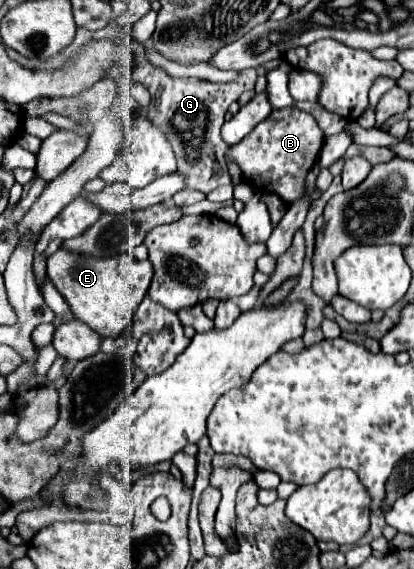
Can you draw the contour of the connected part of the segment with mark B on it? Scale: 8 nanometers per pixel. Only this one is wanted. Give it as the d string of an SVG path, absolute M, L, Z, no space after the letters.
M281 108L281 110L273 110L273 116L259 122L253 128L251 134L247 134L239 144L231 146L227 150L227 158L235 160L241 166L243 178L257 192L275 192L283 202L291 204L293 200L297 200L305 192L305 176L313 168L321 146L323 146L323 132L321 132L321 128L317 126L317 122L315 122L315 118L311 114L301 112L297 108Z

